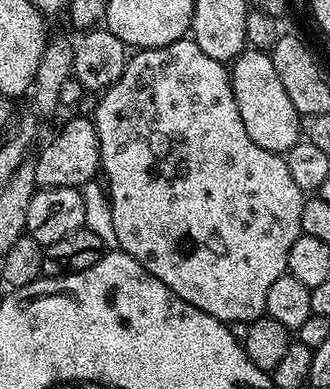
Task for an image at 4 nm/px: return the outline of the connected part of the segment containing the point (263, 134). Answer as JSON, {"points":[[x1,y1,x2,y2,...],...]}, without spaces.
{"points":[[245,47,244,51,231,61,230,79,234,98,238,102,238,114,242,114,242,126,250,134,250,142,270,150,286,154,302,139,302,117,294,110,294,102,286,95,278,70,274,70,271,55,256,48]]}

